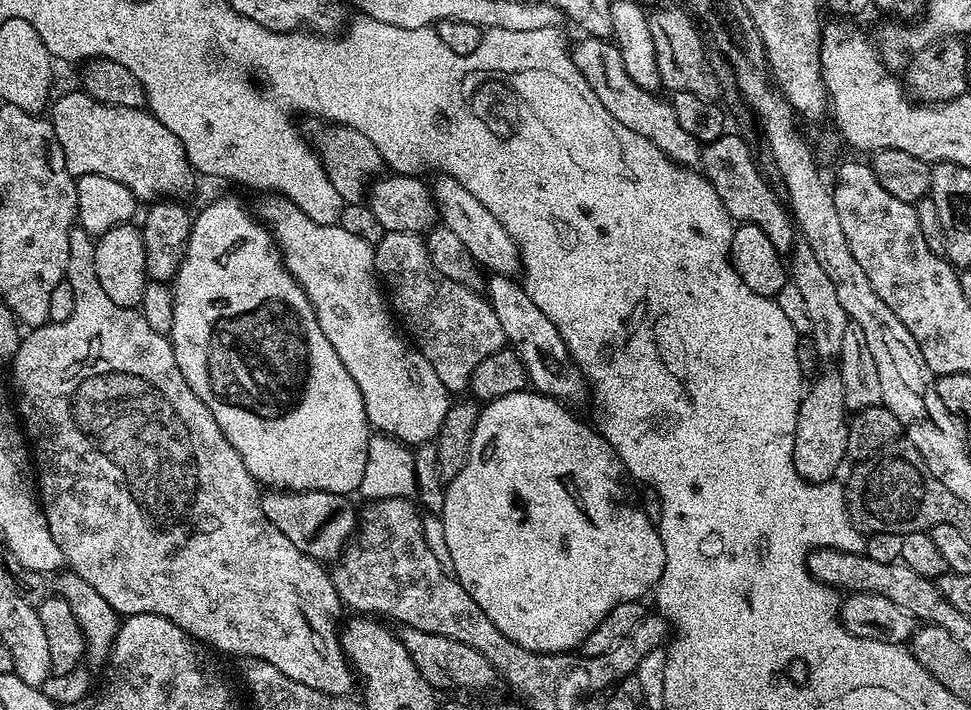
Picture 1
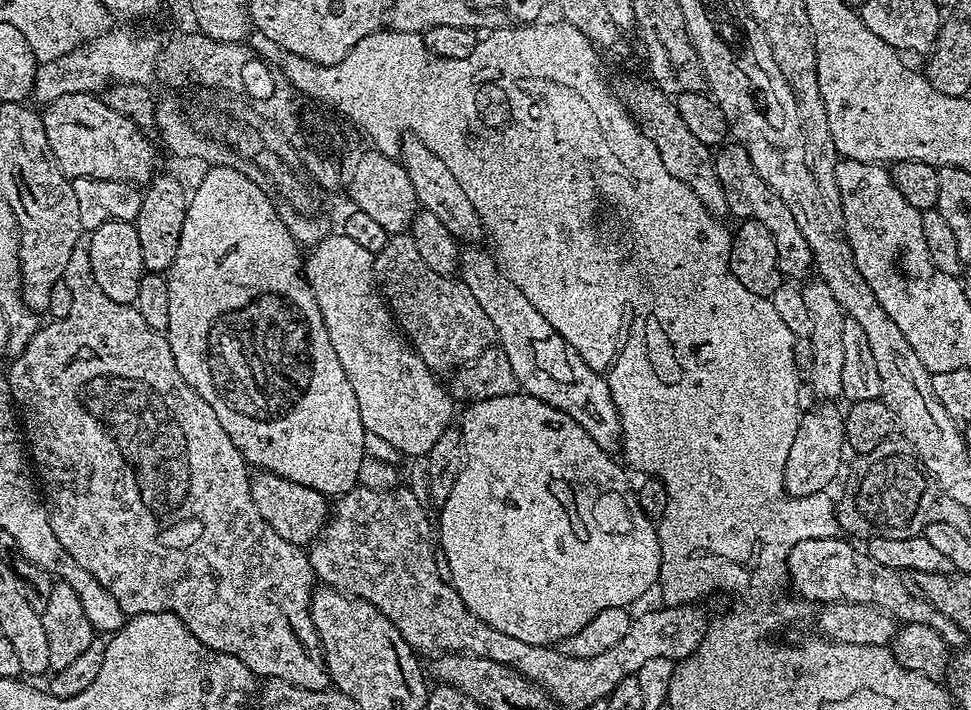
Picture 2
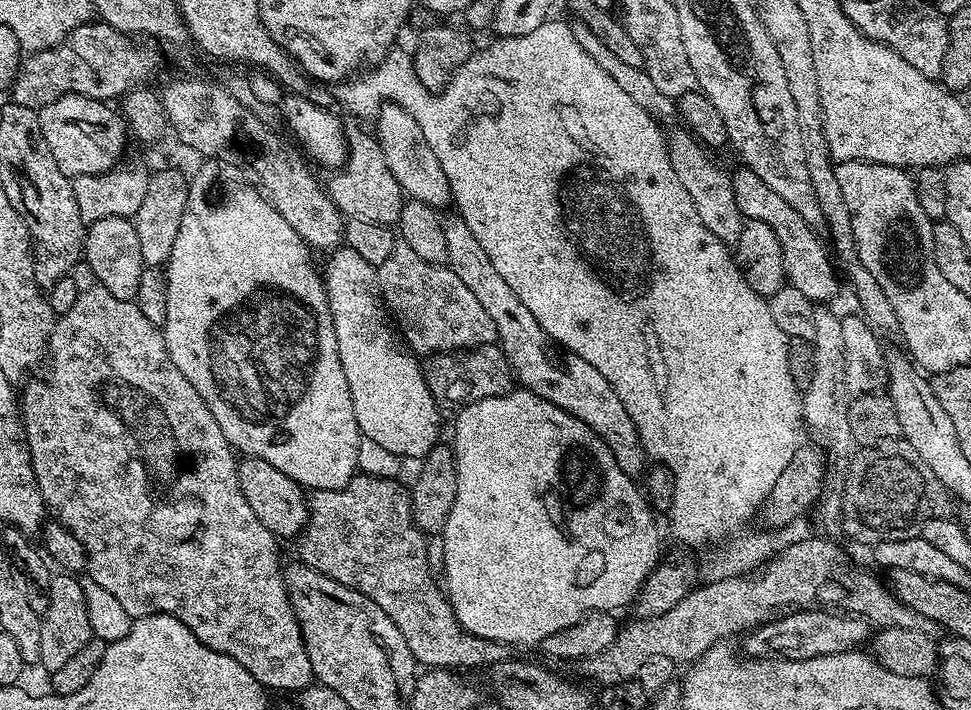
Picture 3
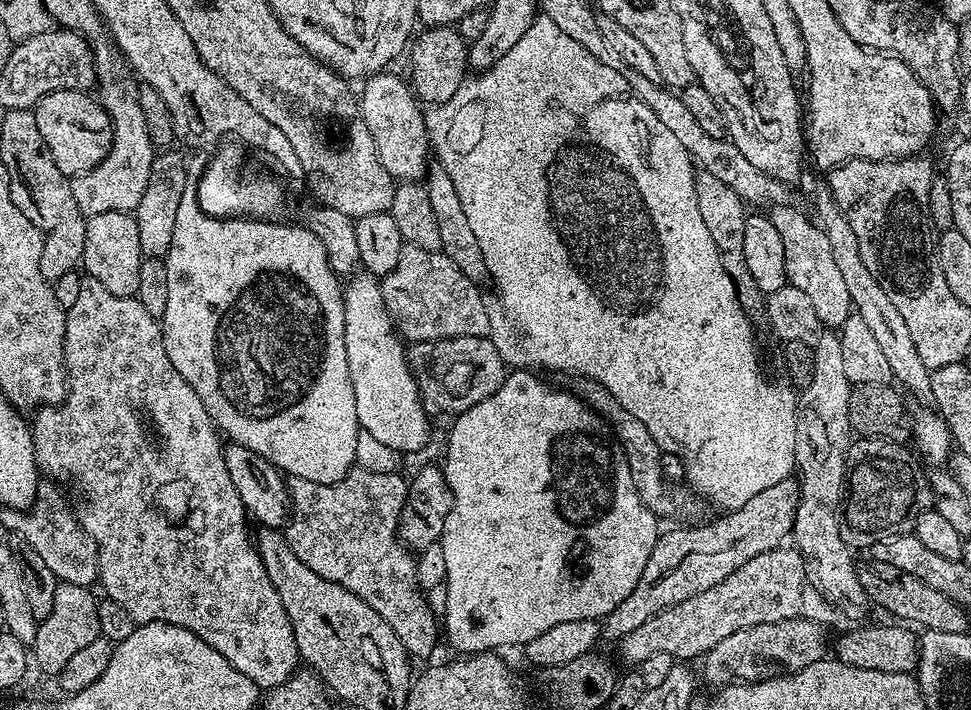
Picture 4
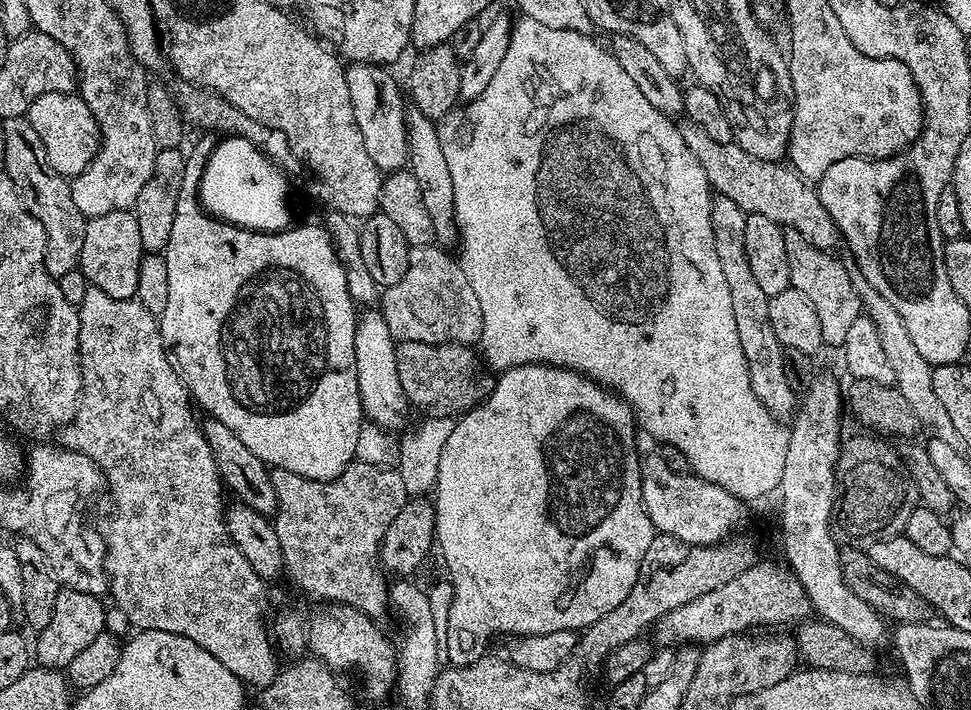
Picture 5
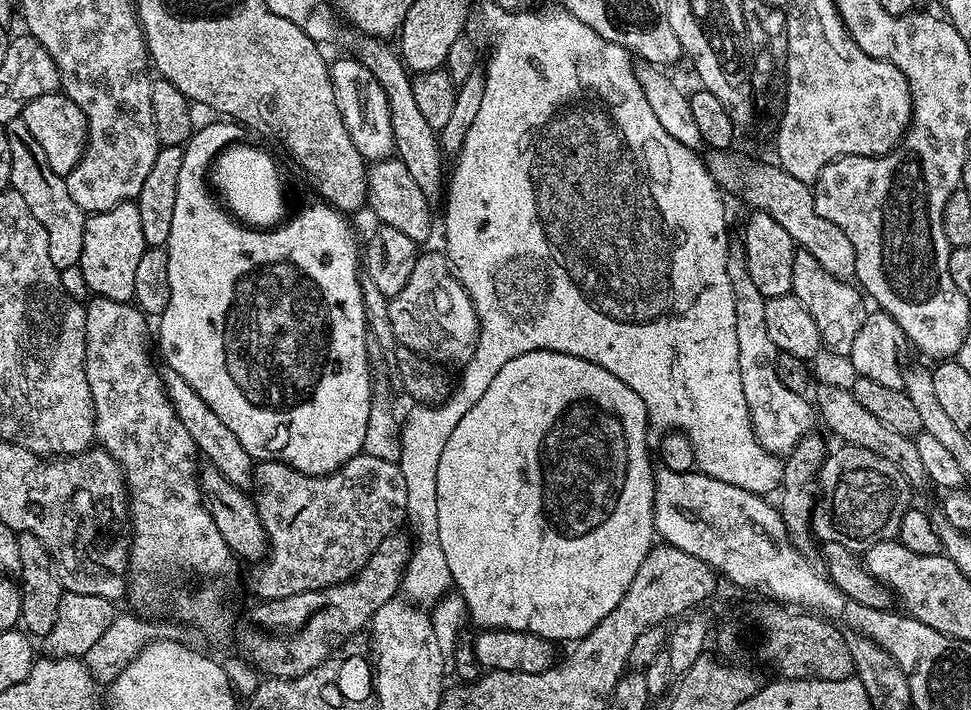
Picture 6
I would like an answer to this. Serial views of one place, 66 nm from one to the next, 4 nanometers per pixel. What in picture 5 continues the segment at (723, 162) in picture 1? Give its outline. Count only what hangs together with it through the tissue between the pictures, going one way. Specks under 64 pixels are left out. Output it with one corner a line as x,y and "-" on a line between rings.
788,230
785,231
784,237
786,238
786,262
790,262
791,287
802,290
802,294
810,298
814,310
818,313
818,322
822,325
822,338
825,345
843,346
854,318
862,315
862,301
858,290
854,290
852,272
844,269
843,262
835,260
832,252
814,246
802,234

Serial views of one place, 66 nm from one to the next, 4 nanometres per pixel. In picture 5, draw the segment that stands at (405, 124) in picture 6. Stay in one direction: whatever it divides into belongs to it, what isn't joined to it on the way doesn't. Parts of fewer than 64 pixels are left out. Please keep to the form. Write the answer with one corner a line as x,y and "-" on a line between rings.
414,107
407,109
405,122
409,144
407,167
414,178
418,178
418,187
422,189
422,199
430,213
430,222
434,222
435,243
445,250
455,249
460,239
460,227
456,225
454,181
450,179
450,166
446,166
446,154
442,154
437,125

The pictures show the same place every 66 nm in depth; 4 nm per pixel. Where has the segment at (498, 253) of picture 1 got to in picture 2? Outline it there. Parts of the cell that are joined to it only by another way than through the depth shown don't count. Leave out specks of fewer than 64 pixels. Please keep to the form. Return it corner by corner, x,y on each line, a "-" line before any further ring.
408,134
401,139
400,161
407,171
411,185
414,186
416,201
423,211
435,214
438,222
454,234
456,239
472,242
475,241
472,239
480,234
483,235
484,222
481,213
473,201
467,197
466,190
458,182
457,176
446,162
438,158
417,136

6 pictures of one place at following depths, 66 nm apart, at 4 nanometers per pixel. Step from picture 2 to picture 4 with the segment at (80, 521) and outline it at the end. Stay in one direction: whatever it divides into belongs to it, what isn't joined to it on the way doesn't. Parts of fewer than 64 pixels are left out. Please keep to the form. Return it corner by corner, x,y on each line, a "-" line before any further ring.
85,275
82,279
82,290
78,290
78,299
74,301
74,306
70,306
66,310
66,338
64,339
64,369
68,372
68,394
64,397
62,403
55,406
44,406
35,413
36,417
31,417
30,427
32,437
34,438
34,450
36,451
36,467
40,469
45,477
51,478
53,481
72,480
72,488
76,491
76,496
80,501
75,501
74,511
77,521
81,528
84,529
91,540
96,543
98,550
98,562
100,563
100,571
98,573
99,587
104,587
103,595
109,600
118,602
118,606
122,606
122,610
126,610
126,614
130,614
130,618
134,618
136,624
149,624
155,620
163,620
165,624
177,624
186,630
190,630
202,642
206,642
206,646
214,646
214,650
218,650
218,654
222,654
222,658
226,658
226,662
230,662
230,666
234,666
234,670
238,670
242,674
246,674
246,678
250,678
250,682
254,682
257,688
267,690
269,688
277,688
282,682
286,682
292,673
297,671
298,665
301,663
300,651
296,645
294,638
294,630
292,623
288,617
288,611
282,606
282,598
278,598
278,594
274,590
274,586
270,582
270,578
266,574
266,566
262,562
260,555
256,553
256,545
253,537
248,536
248,524
250,525
250,517
248,511
244,509
242,498
238,498
238,490
234,490
234,481
230,479
230,470
226,470
226,462
224,461
225,445
220,444
222,441
221,433
213,424
210,414
206,410
206,406
202,406
202,398
198,398
198,394
194,394
194,390
190,386
190,382
186,382
186,378
182,378
182,374
178,374
178,370
174,370
174,362
170,362
170,358
166,354
166,346
164,345
164,330
161,321
155,316
146,314
146,310
142,306
142,302
130,296
115,296
110,294
110,290
106,290
106,286
102,286
102,282
98,282
98,278

